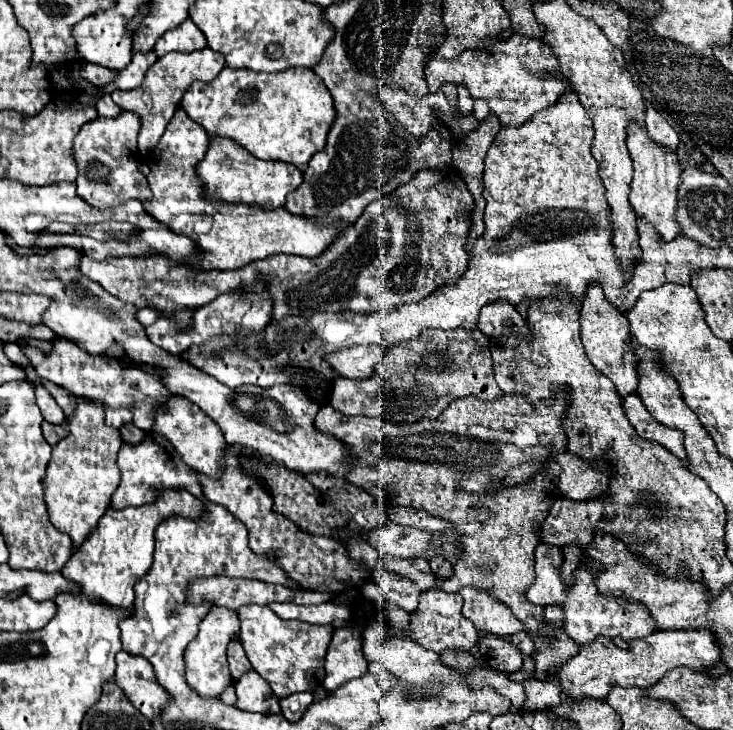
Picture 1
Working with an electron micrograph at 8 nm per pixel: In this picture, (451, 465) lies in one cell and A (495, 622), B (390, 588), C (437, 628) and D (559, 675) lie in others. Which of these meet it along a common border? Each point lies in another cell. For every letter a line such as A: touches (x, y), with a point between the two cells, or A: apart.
A: touches (498, 602)
B: touches (402, 576)
C: touches (441, 589)
D: touches (557, 666)

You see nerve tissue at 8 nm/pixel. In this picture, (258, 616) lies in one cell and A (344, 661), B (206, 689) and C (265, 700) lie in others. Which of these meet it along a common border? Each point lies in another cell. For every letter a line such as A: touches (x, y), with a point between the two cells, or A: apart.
A: touches (324, 659)
B: touches (239, 623)
C: touches (267, 682)

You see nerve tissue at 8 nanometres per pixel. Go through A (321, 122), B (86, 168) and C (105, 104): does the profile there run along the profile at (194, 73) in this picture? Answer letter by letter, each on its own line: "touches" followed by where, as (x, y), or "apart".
A: touches (201, 81)
B: touches (138, 131)
C: touches (116, 103)

